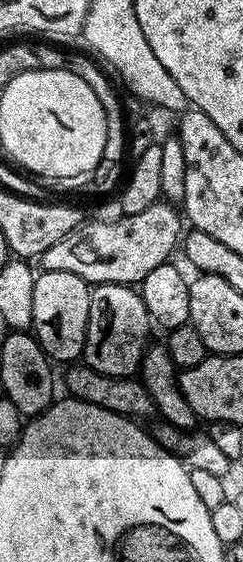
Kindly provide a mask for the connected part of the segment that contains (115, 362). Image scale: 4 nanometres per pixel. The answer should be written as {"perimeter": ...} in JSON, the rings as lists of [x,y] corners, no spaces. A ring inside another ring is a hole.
{"perimeter":[[[97,285],[91,290],[89,299],[89,323],[85,331],[85,347],[82,360],[93,371],[101,371],[101,375],[110,377],[130,377],[140,372],[143,354],[148,348],[147,332],[153,329],[150,315],[145,311],[145,303],[138,292],[130,285]]]}

